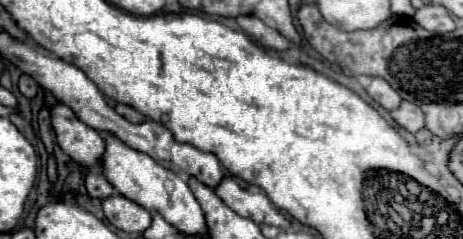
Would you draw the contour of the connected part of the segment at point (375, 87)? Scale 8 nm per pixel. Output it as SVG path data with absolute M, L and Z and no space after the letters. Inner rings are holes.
M373 78L373 82L367 86L367 92L375 102L379 102L387 110L397 110L403 102L403 98L383 78Z

